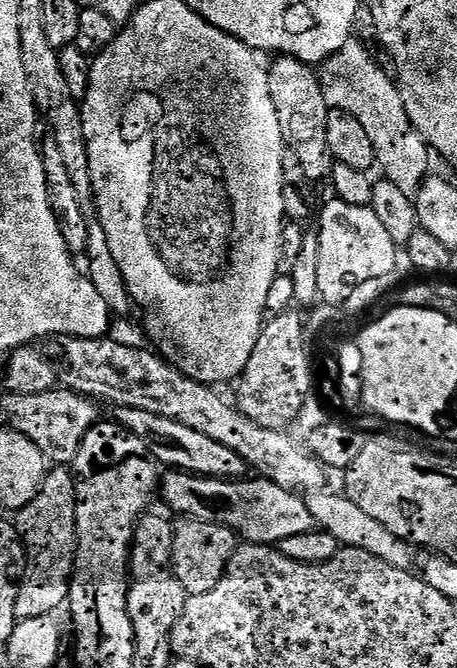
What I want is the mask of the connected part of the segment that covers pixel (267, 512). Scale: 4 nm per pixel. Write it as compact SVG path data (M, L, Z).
M168 470L162 476L162 492L164 488L165 502L174 511L181 512L181 517L204 520L206 523L238 530L245 541L253 544L276 546L286 538L294 538L294 534L313 531L314 523L310 510L297 493L287 492L282 486L263 478L248 479L237 482L200 476L194 472Z

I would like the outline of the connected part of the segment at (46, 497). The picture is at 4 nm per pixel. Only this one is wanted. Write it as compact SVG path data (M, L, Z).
M64 466L53 467L45 475L44 485L38 495L18 512L24 547L32 544L32 552L52 552L52 556L36 556L36 572L32 572L32 580L28 580L28 588L24 588L24 600L32 596L32 604L36 604L36 608L20 608L20 612L24 612L24 620L55 613L55 608L59 604L61 607L68 599L68 585L74 571L74 553L78 543L76 539L77 481L68 471L69 469Z

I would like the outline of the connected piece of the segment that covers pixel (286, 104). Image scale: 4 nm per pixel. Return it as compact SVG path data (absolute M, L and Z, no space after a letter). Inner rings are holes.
M281 55L276 65L271 65L272 97L274 106L278 110L280 125L284 128L284 135L295 145L294 151L304 164L304 172L309 181L327 181L332 174L332 151L328 141L328 114L330 105L324 86L320 82L317 69L310 64L303 64L294 56Z

